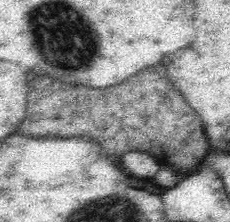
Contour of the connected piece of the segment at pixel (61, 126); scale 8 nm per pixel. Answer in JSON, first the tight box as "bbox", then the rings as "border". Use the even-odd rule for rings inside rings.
{"bbox":[16,66,210,172],"border":[[[162,66],[138,72],[126,84],[114,88],[94,90],[84,86],[68,86],[54,82],[46,76],[32,80],[28,94],[28,112],[24,122],[16,128],[18,134],[26,136],[90,136],[104,144],[104,152],[143,151],[156,157],[162,166],[176,167],[179,172],[194,170],[210,151],[210,143],[202,128],[198,114],[186,106],[180,92],[168,82]],[[146,134],[146,136],[144,136]],[[116,146],[116,148],[114,148]]]}

